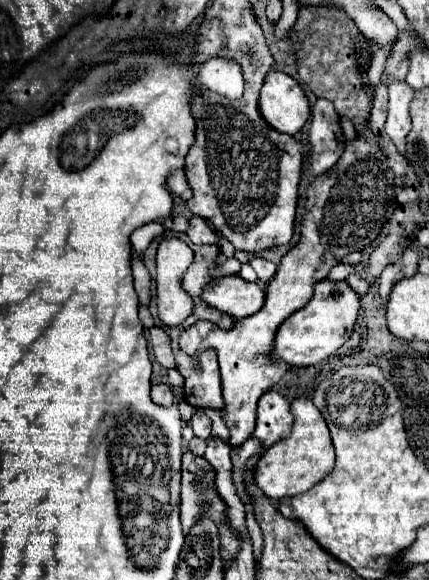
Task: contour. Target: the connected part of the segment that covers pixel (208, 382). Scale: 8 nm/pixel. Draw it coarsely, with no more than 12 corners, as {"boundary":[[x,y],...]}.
{"boundary":[[172,346],[184,400],[222,408],[218,362],[200,362]]}

